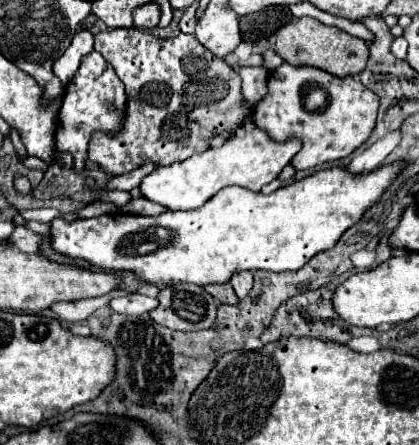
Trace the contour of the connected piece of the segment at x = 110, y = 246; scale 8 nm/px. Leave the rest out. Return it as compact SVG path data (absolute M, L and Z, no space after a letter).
M400 163L384 165L364 175L352 175L344 167L332 167L284 185L270 195L254 193L242 187L224 187L200 209L166 211L156 217L126 213L108 213L76 221L64 221L62 217L56 217L56 221L50 223L50 245L60 255L84 259L90 265L106 271L130 271L138 281L150 285L226 283L230 281L234 271L294 271L304 267L316 253L334 247L342 233L356 221L360 221L364 211L382 197L384 189L388 189L388 185L398 177L400 171Z

